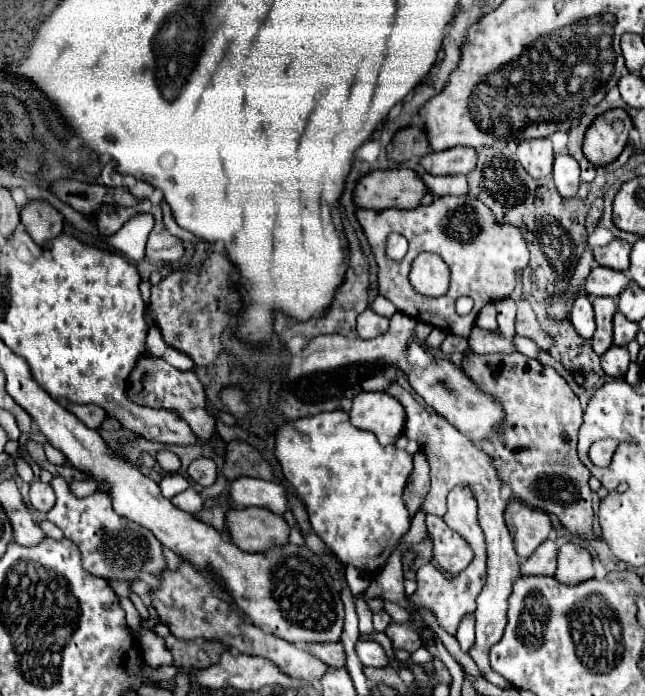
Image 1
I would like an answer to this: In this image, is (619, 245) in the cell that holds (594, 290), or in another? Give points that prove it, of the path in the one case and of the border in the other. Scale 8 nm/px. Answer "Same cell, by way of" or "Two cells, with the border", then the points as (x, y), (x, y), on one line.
Two cells, with the border (595, 265), (604, 266), (619, 272), (627, 273)

